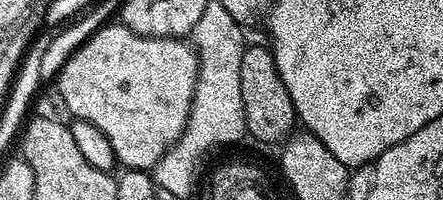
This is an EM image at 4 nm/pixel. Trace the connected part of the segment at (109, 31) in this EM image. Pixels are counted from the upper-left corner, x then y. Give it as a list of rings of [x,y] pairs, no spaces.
[[[105,24],[92,31],[65,61],[55,78],[61,102],[74,119],[90,122],[107,136],[118,163],[130,170],[152,171],[154,164],[181,139],[189,119],[197,83],[198,55],[181,38],[148,38],[120,24]]]

